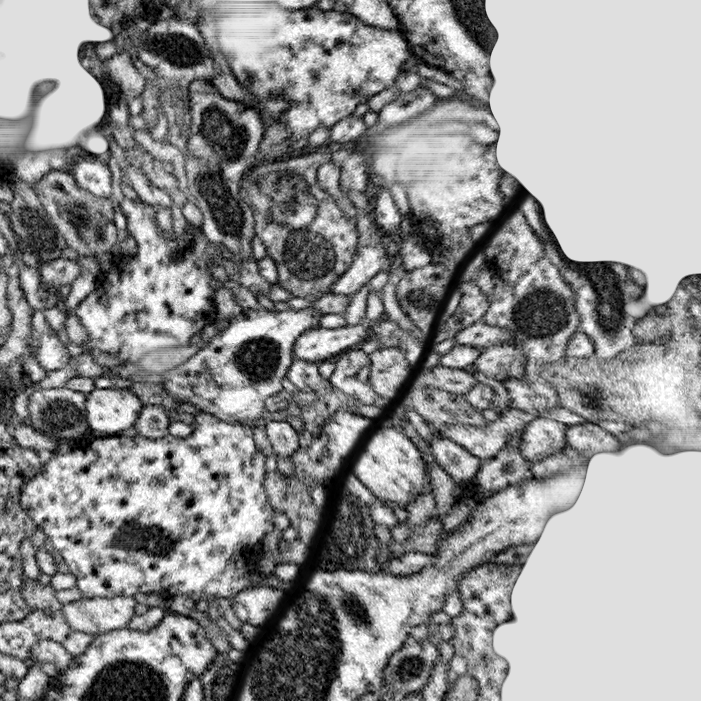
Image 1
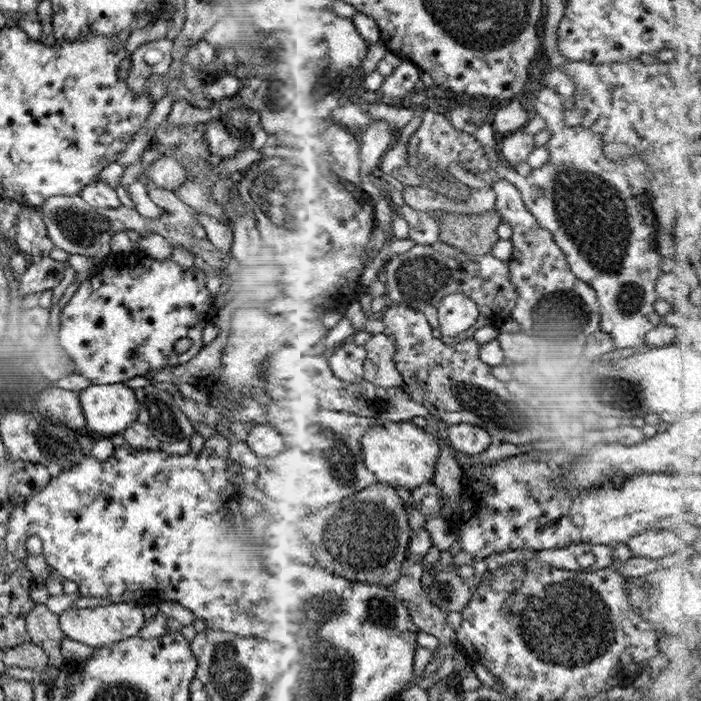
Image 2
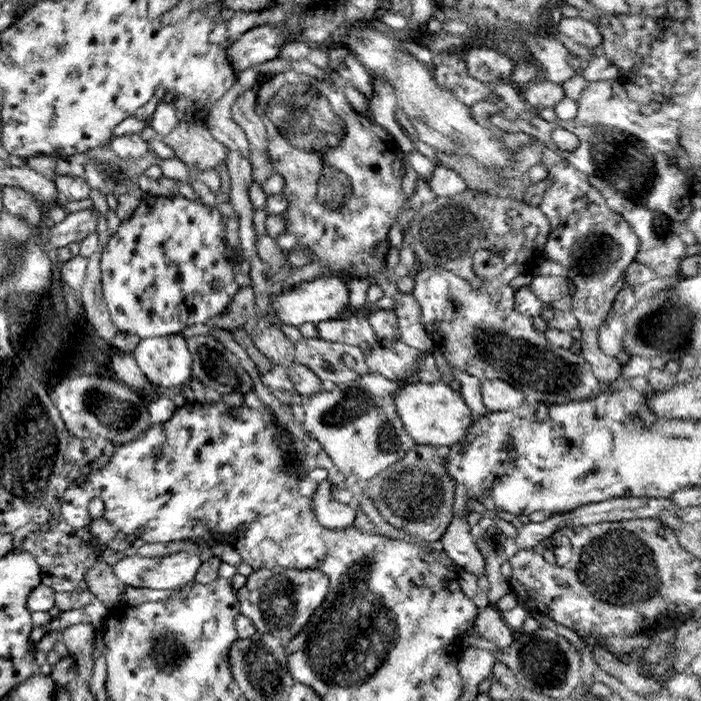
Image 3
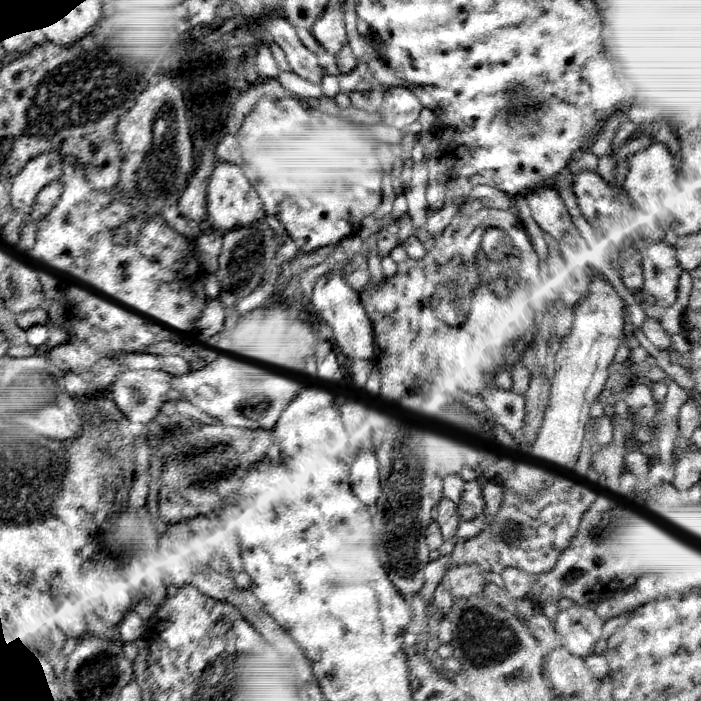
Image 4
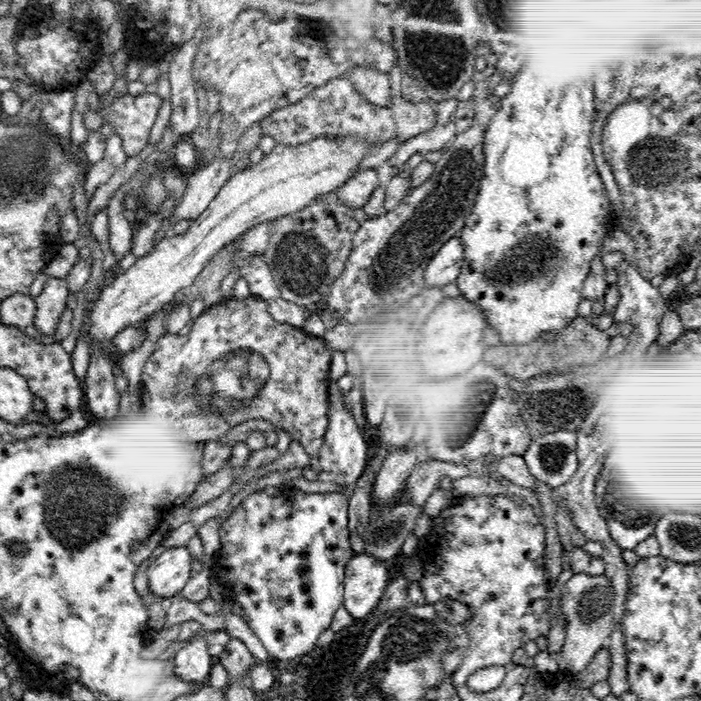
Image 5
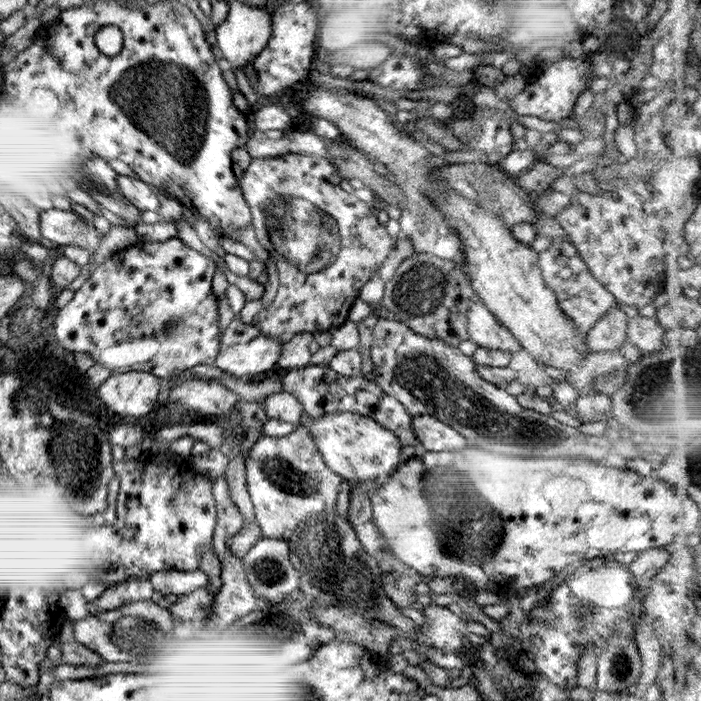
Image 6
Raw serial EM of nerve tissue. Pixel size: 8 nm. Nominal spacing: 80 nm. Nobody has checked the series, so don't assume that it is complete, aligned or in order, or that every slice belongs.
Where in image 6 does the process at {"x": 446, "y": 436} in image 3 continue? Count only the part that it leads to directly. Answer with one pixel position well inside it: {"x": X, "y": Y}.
{"x": 354, "y": 447}

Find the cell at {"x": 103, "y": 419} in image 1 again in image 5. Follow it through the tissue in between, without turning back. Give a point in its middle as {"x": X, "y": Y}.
{"x": 365, "y": 581}

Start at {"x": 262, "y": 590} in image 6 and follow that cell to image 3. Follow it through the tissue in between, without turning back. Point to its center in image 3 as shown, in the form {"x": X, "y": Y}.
{"x": 333, "y": 514}

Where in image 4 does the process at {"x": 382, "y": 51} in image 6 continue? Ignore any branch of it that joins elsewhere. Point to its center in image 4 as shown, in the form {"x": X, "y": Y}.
{"x": 660, "y": 272}

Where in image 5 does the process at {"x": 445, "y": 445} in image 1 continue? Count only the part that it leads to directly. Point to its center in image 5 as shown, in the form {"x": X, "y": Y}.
{"x": 444, "y": 268}

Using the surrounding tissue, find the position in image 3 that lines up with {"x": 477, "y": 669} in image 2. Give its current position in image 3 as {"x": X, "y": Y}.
{"x": 528, "y": 609}

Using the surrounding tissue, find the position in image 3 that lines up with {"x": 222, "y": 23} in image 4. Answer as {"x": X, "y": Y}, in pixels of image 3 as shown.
{"x": 22, "y": 300}

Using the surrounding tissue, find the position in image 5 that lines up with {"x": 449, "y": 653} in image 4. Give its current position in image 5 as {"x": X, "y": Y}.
{"x": 474, "y": 72}

